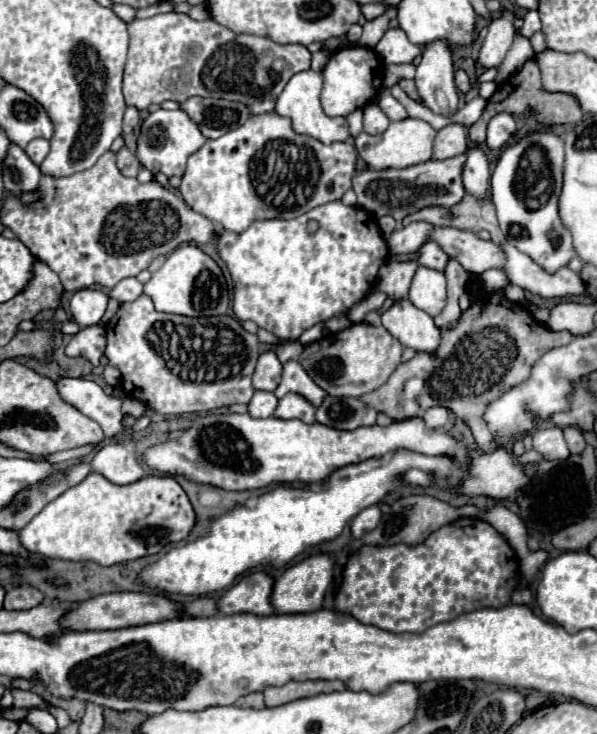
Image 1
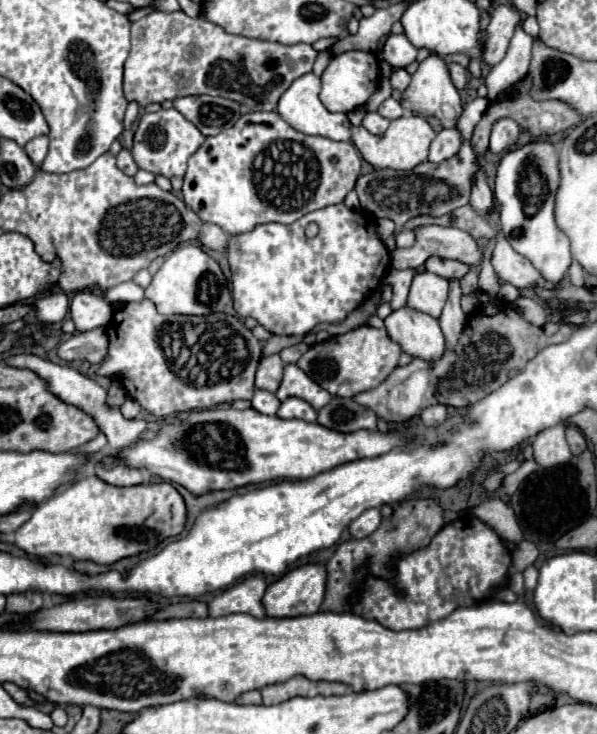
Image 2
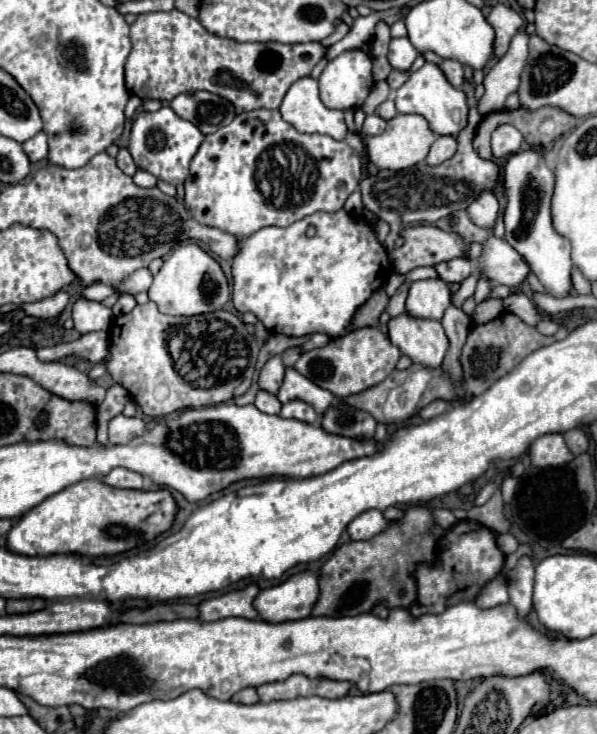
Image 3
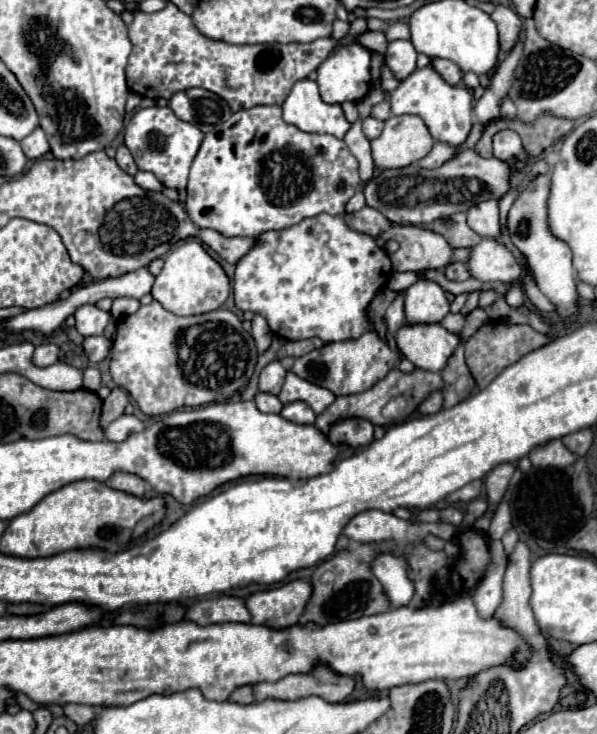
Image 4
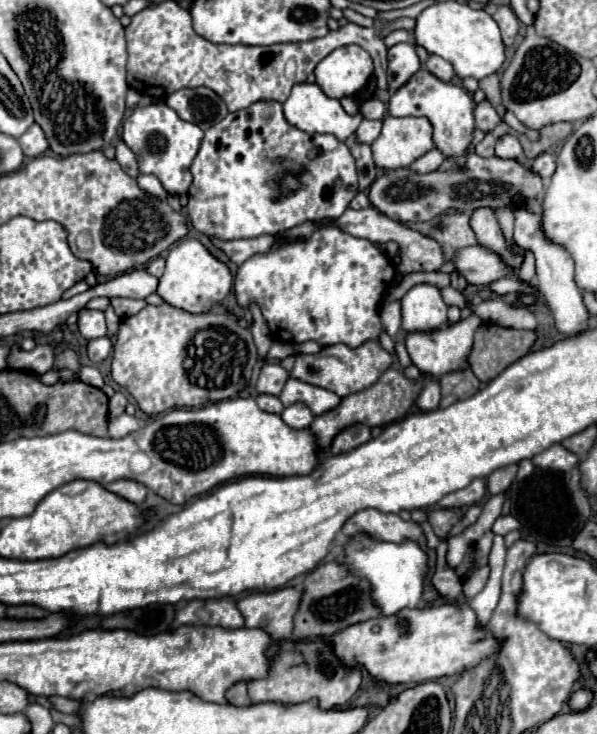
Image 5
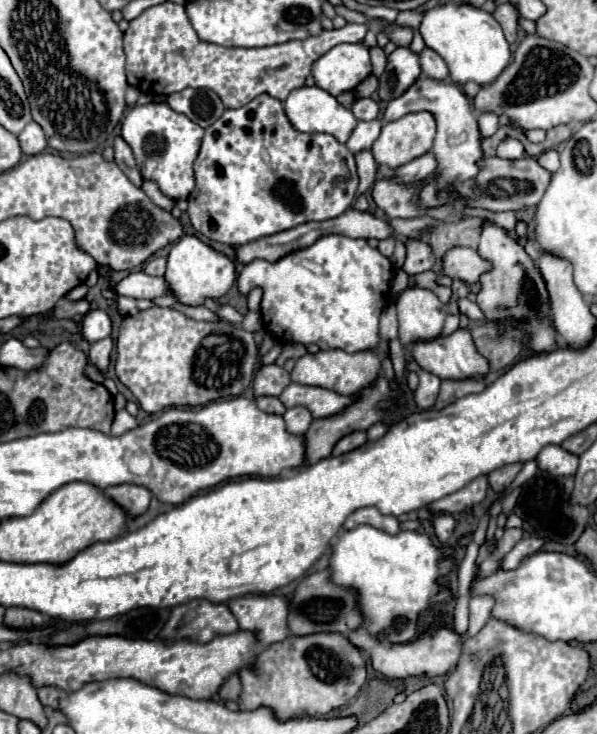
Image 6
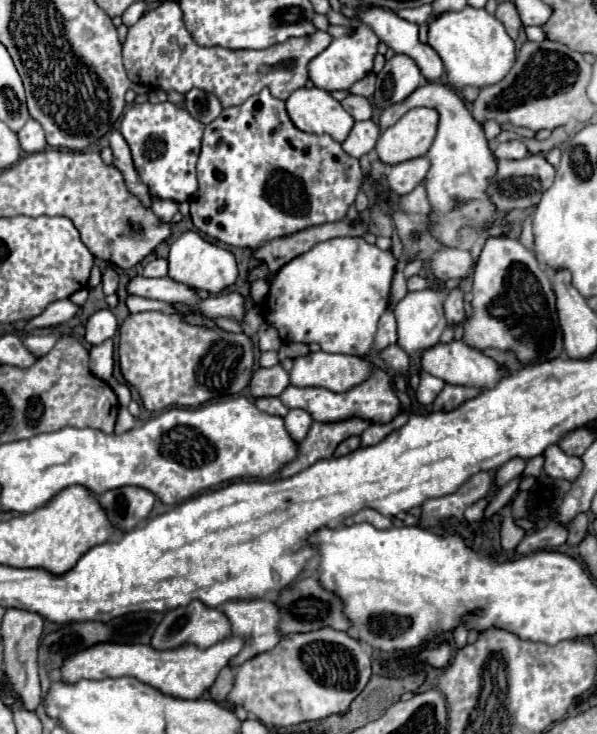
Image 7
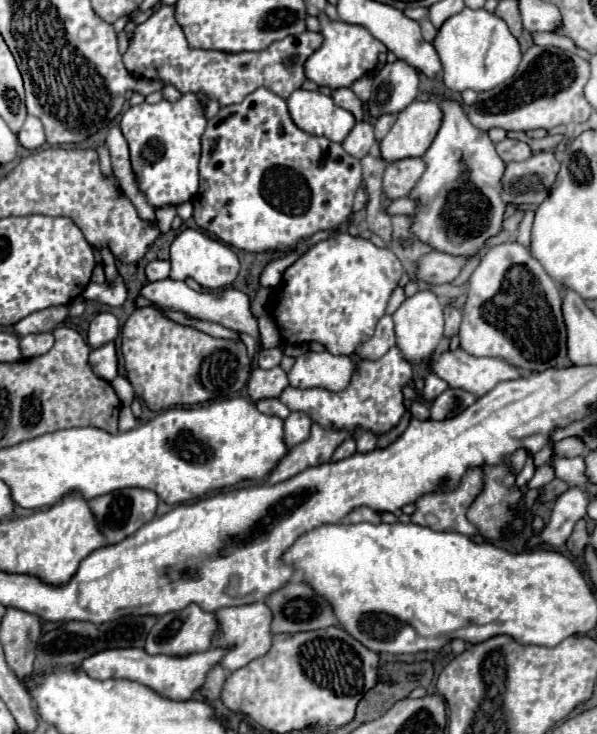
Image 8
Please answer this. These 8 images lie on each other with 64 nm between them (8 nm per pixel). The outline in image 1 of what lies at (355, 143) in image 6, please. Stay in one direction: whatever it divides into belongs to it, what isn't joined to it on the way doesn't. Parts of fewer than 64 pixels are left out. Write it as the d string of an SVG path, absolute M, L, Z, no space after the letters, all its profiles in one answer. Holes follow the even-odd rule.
M372 102L364 108L364 132L382 134L382 132L386 132L388 124L390 124L388 116L384 116L382 108L376 102Z

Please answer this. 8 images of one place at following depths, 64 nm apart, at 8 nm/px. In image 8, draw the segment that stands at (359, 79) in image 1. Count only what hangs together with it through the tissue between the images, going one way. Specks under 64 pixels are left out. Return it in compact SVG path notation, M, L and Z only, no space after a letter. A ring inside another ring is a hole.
M320 14L320 24L322 24L322 36L324 44L320 50L316 50L304 64L306 76L316 82L318 86L328 86L332 90L336 88L348 88L352 86L358 78L370 74L378 62L380 50L386 52L386 46L376 40L364 26L354 26L346 22L332 22L328 20L326 14Z

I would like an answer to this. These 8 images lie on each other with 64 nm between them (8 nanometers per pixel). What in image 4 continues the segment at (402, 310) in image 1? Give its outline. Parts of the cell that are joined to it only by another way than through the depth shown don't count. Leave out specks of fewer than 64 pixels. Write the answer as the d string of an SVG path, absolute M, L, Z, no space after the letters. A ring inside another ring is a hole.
M404 324L394 334L398 350L422 370L440 372L458 344L458 336L440 324Z

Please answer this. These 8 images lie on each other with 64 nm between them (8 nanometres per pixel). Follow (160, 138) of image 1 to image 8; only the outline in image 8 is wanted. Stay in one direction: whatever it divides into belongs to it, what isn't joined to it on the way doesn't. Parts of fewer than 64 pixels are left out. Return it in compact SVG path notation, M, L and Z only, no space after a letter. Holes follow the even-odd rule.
M192 92L184 94L178 102L162 100L158 104L142 102L138 106L130 106L122 114L120 128L130 146L136 184L142 192L146 192L148 202L154 208L166 204L178 206L198 192L200 138L206 128L206 118Z

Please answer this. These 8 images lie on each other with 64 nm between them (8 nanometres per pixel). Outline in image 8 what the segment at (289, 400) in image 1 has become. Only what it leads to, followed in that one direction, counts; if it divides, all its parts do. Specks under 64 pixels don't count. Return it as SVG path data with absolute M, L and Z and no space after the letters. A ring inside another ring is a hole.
M290 412L290 416L284 420L284 440L288 448L304 442L310 436L312 420L304 412Z

